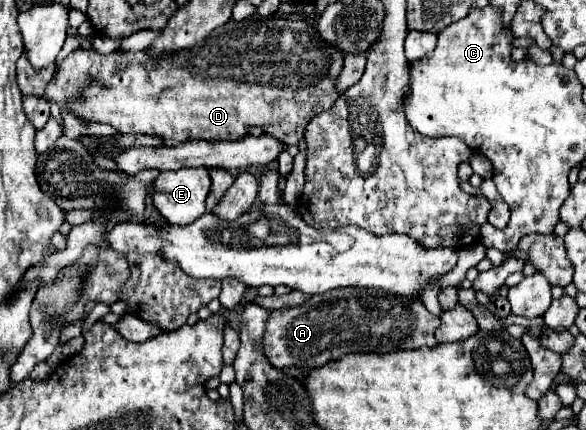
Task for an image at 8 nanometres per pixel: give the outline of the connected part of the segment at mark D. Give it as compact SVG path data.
M252 16L242 22L228 20L194 48L166 56L152 56L150 50L118 50L104 56L92 46L76 48L58 66L44 98L80 120L110 124L118 134L160 136L166 146L178 146L188 140L240 140L252 126L260 126L264 134L284 144L298 144L304 138L306 124L336 102L334 80L342 66L344 60L338 56L338 50L330 48L308 22Z

